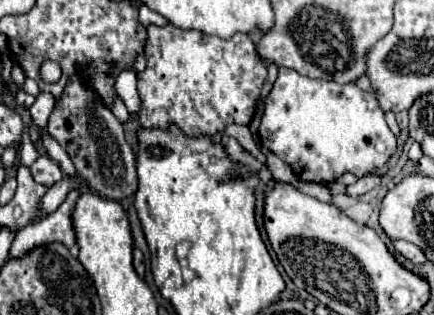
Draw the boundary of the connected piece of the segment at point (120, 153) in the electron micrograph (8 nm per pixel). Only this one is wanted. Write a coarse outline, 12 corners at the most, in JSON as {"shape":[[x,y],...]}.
{"shape":[[69,81],[47,131],[101,197],[137,191],[123,125]]}

